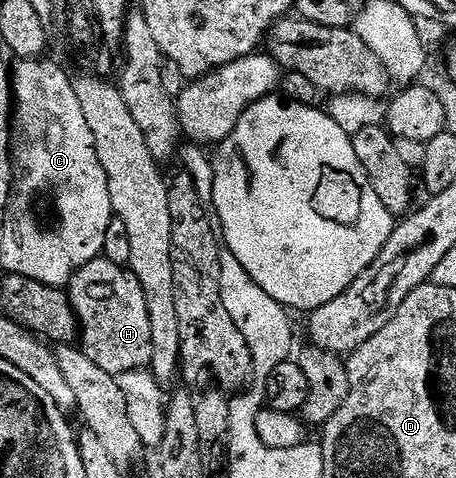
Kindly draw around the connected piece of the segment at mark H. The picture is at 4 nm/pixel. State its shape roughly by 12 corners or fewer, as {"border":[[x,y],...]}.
{"border":[[126,266],[71,278],[79,347],[114,375],[148,366],[151,318]]}

